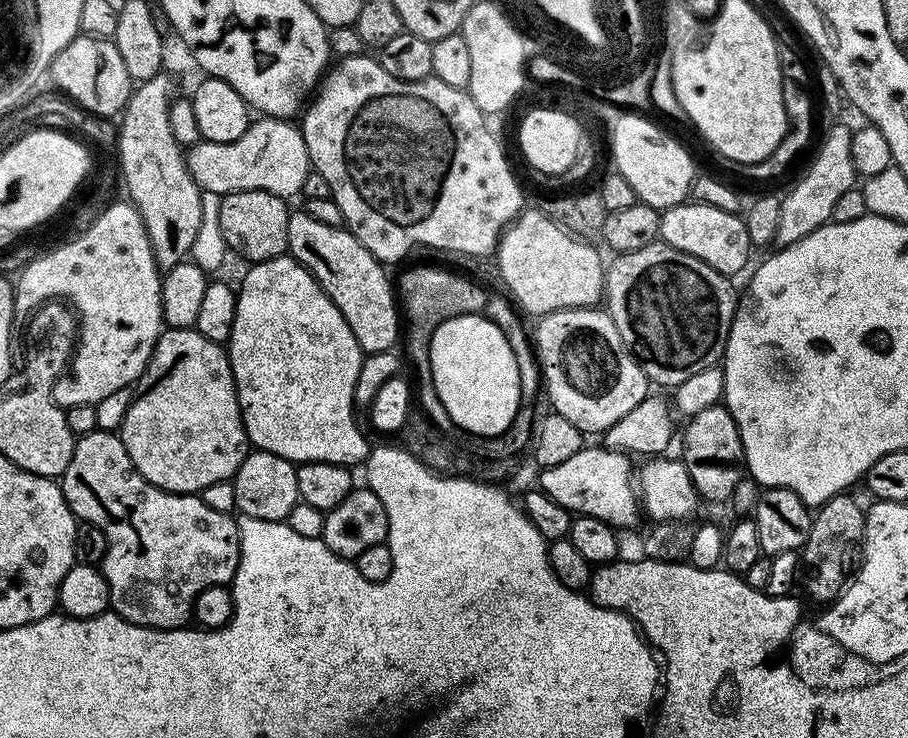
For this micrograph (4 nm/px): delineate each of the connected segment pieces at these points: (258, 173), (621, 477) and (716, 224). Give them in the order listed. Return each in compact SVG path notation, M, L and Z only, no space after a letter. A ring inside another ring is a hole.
M256 118L246 134L234 142L210 142L201 139L186 152L188 173L202 190L222 197L242 190L266 190L275 196L291 198L300 192L310 170L304 135L295 123L284 118Z
M585 446L574 458L562 462L562 466L543 469L539 473L539 491L545 492L554 502L566 506L573 514L602 518L617 530L628 528L642 512L638 492L634 487L633 461L615 448ZM629 460L629 461L628 461Z
M685 202L676 204L673 208L663 209L660 215L659 239L706 262L706 266L718 270L729 278L736 278L736 275L747 266L748 252L753 251L741 217L726 214L726 210L718 210L718 206L699 202Z

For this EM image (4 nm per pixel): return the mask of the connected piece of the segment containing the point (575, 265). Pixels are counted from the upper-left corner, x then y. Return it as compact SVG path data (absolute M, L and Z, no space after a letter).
M531 210L507 225L494 253L494 260L500 263L500 276L512 291L511 299L520 308L522 306L526 311L533 312L536 318L563 308L599 305L605 299L606 264L600 261L599 254L584 240L587 239L577 238L547 215L539 216Z

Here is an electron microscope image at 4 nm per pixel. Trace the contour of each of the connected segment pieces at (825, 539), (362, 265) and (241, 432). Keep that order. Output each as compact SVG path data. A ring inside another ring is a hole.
M846 494L828 500L815 509L812 516L812 525L809 530L809 538L802 549L802 568L803 571L804 568L808 571L805 576L803 573L802 584L808 587L808 592L814 599L824 600L823 602L832 602L844 591L846 587L846 576L844 580L844 559L848 556L848 544L854 543L855 540L857 543L863 537L865 515L865 509L863 507L860 509L859 502L850 499L850 496Z
M306 210L293 211L289 215L286 238L292 259L297 260L320 283L324 293L338 306L350 330L354 330L354 338L358 338L360 351L365 354L393 351L397 347L396 339L399 341L402 336L402 316L398 311L398 296L394 291L393 281L391 284L387 274L384 273L385 265L375 260L370 250L366 250L366 246L362 246L362 242L358 242L358 238L354 238L347 227L326 226L326 222L318 222L318 218L310 218Z
M168 328L160 333L146 370L137 380L136 395L118 433L135 469L152 485L166 492L195 495L216 482L233 479L250 453L233 370L227 351L190 328Z

